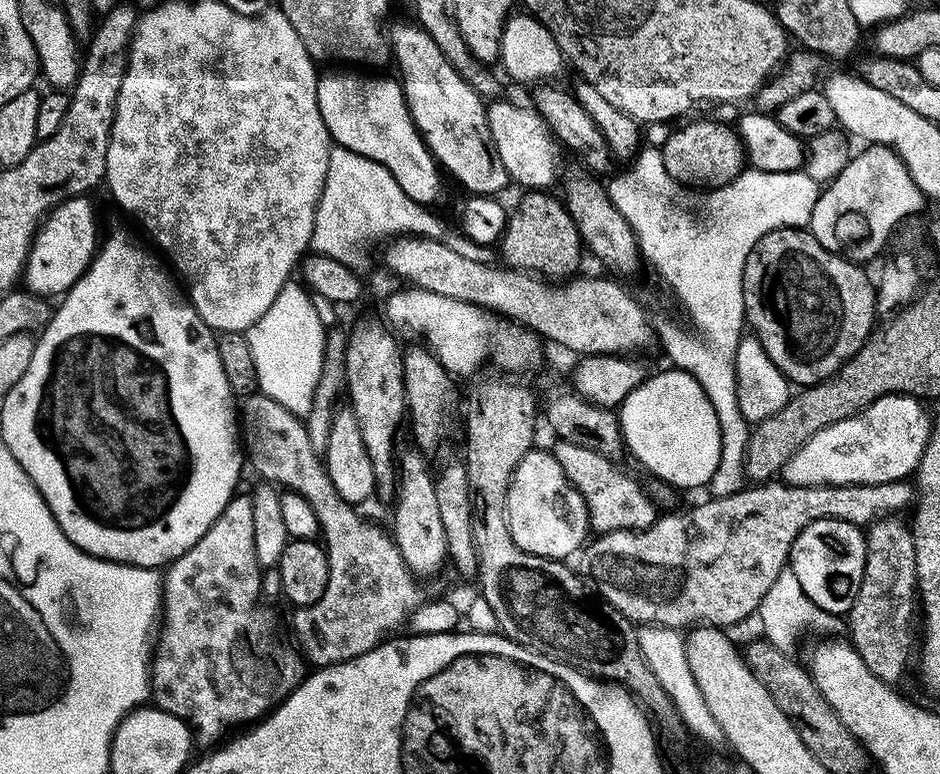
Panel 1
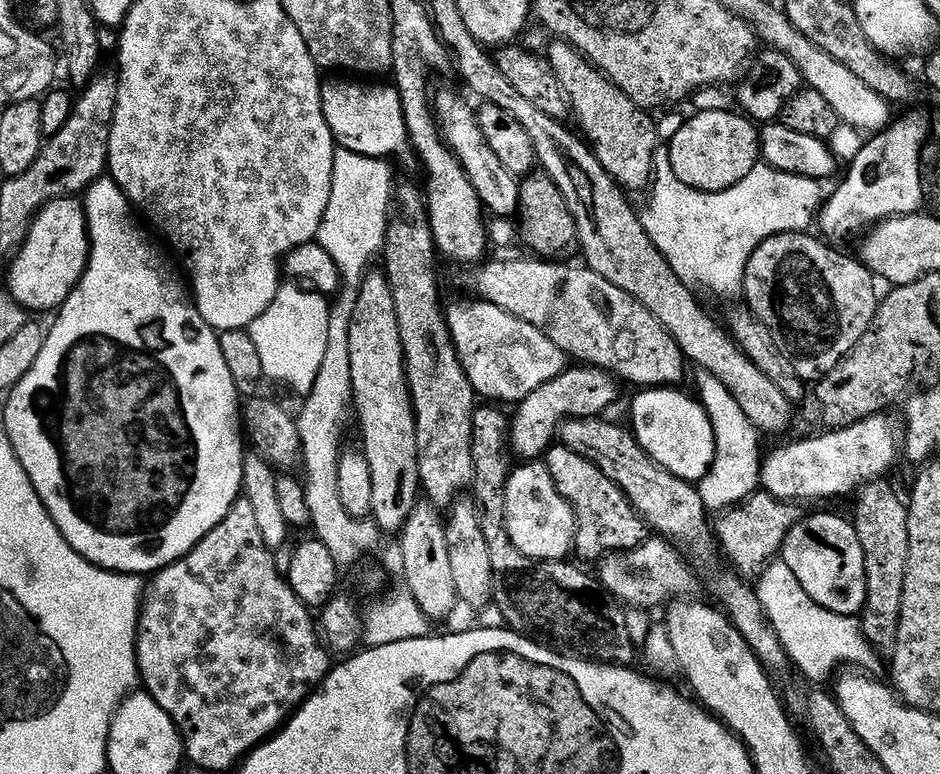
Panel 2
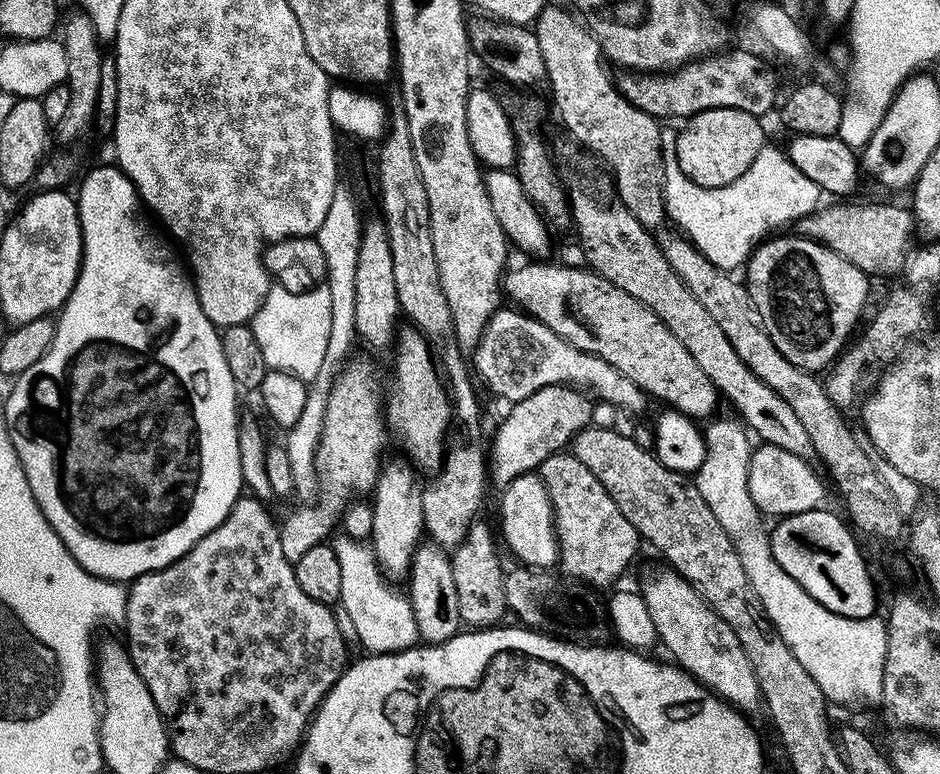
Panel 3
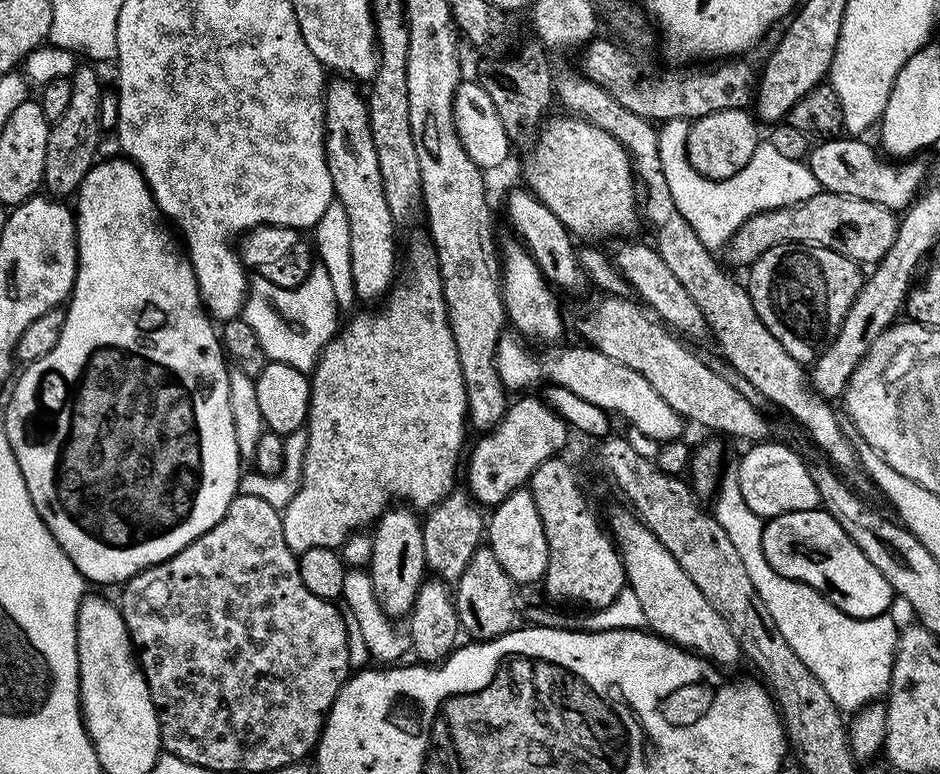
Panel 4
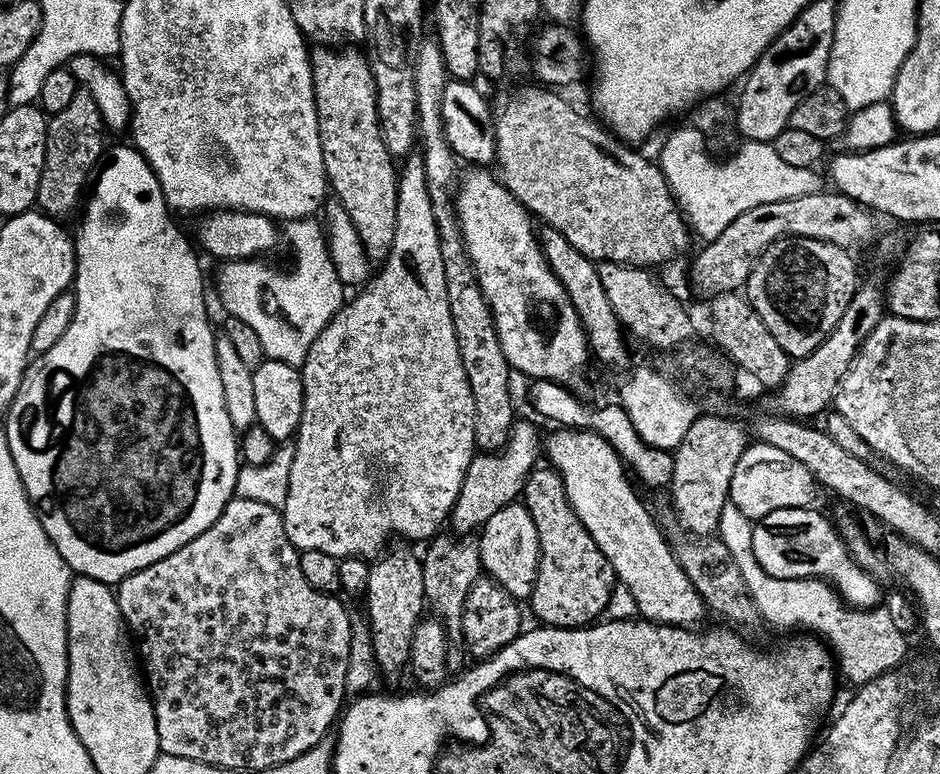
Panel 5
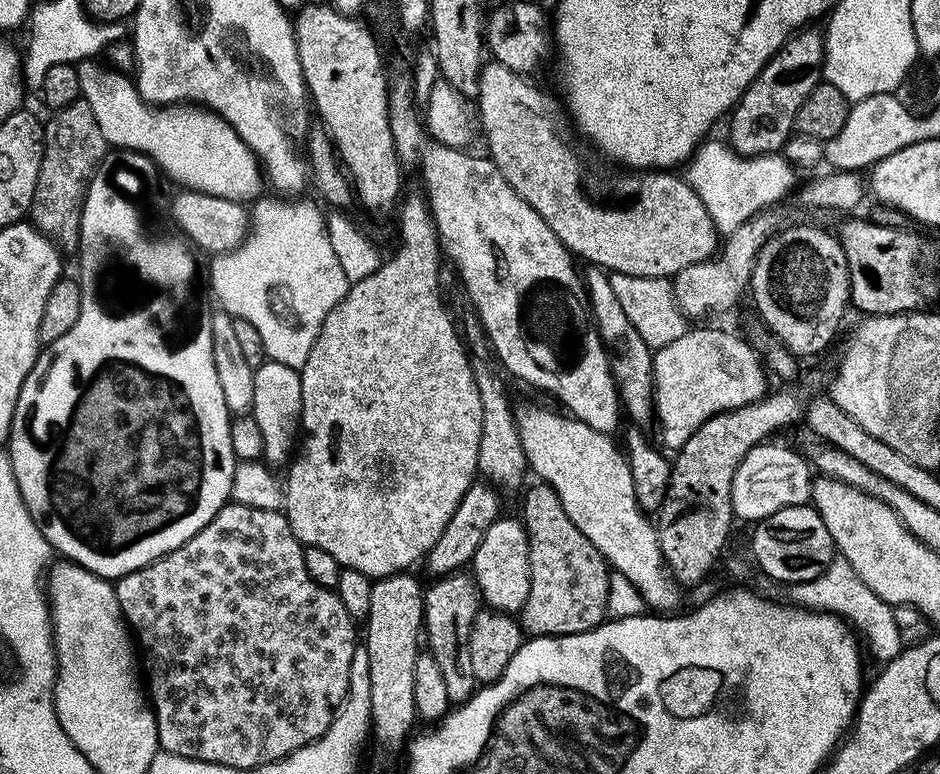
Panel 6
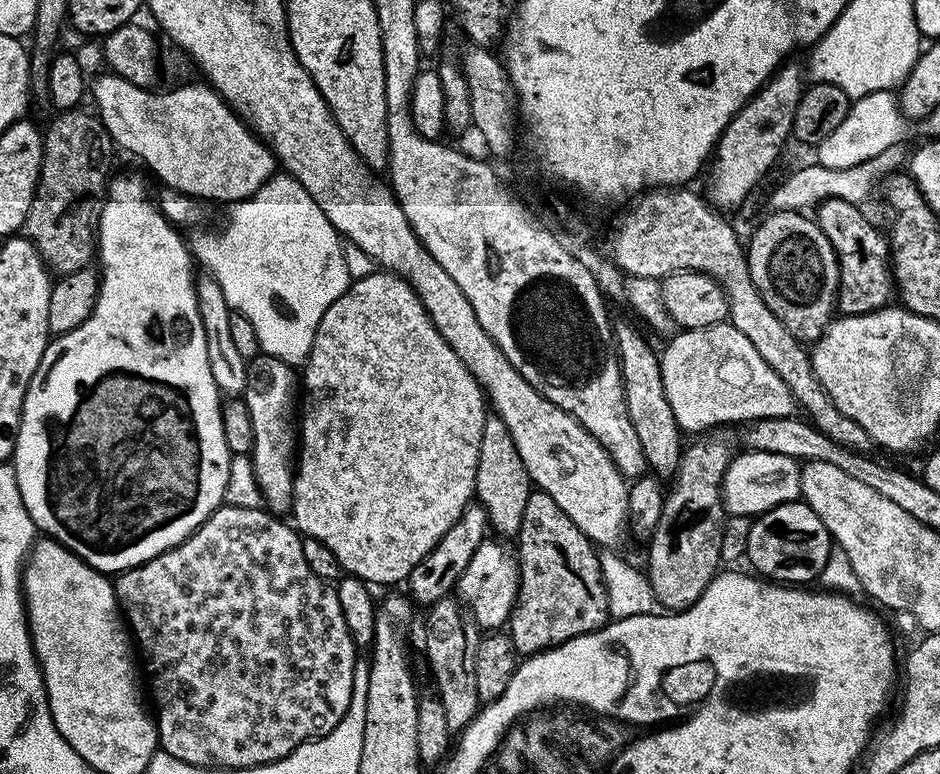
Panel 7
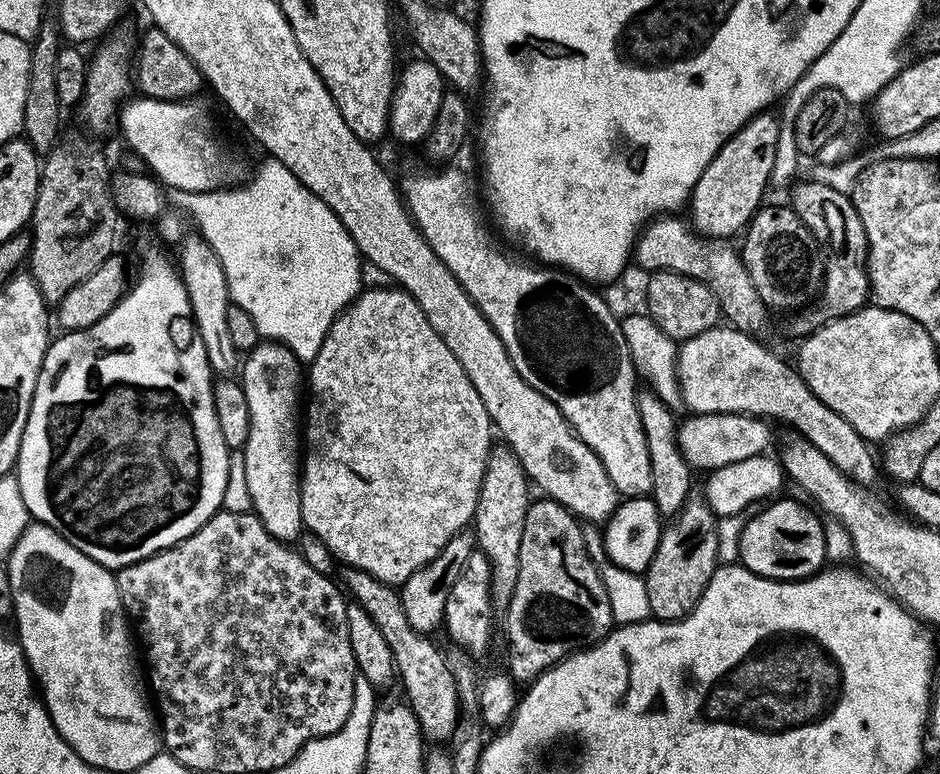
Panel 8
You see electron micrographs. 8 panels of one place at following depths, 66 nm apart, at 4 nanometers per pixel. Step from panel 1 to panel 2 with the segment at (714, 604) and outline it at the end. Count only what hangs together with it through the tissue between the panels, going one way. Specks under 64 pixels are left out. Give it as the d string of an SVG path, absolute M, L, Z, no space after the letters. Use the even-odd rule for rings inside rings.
M757 490L751 496L725 508L714 520L714 536L718 541L721 553L728 555L733 569L744 578L756 578L765 568L765 565L779 553L782 542L790 530L800 519L802 512L795 503L780 500L768 492ZM646 538L633 548L605 552L598 561L598 567L601 588L609 597L615 598L624 606L645 610L656 607L659 609L677 598L695 593L692 592L696 588L693 565L685 559L675 544L670 544L663 538Z

